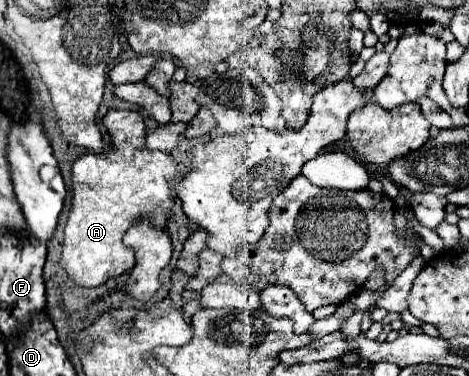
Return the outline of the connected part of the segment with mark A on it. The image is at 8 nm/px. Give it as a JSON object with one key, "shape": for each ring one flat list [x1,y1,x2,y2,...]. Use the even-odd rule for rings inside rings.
{"shape":[[109,111,105,117,103,117,103,125,107,127,107,133,111,137,111,151,109,153,103,153,103,155,81,155,73,167,71,167,71,179,73,179,73,199,71,199,71,211,69,211,69,219,67,219,67,225,65,225,65,239,63,239,63,253,61,253,61,261,59,265,65,269,65,273,69,275,69,279,79,285,79,287,97,287,97,285,103,285,107,279,113,279,113,277,119,277,121,273,125,273,127,269,133,267,135,259,133,259,133,251,129,251,125,245,123,245,123,233,133,225,133,223,139,223,139,219,151,219,153,225,157,227,165,227,165,223,169,221,169,215,171,215,171,183,175,183,175,195,177,195,177,183,191,171,191,161,189,161,189,167,179,167,173,157,169,153,161,153,161,151,147,151,145,149,145,123,143,123,143,117,137,113,137,111]]}

